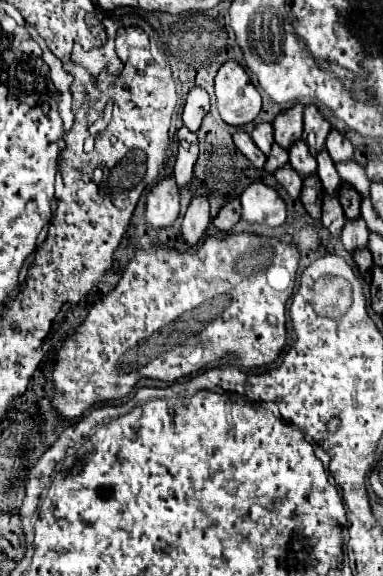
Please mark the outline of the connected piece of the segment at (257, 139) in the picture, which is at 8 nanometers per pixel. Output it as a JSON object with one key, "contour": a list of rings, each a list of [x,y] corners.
{"contour":[[[267,122],[257,124],[255,130],[251,132],[251,138],[261,148],[261,152],[267,154],[271,150],[271,144],[273,144],[273,126],[267,124]]]}

